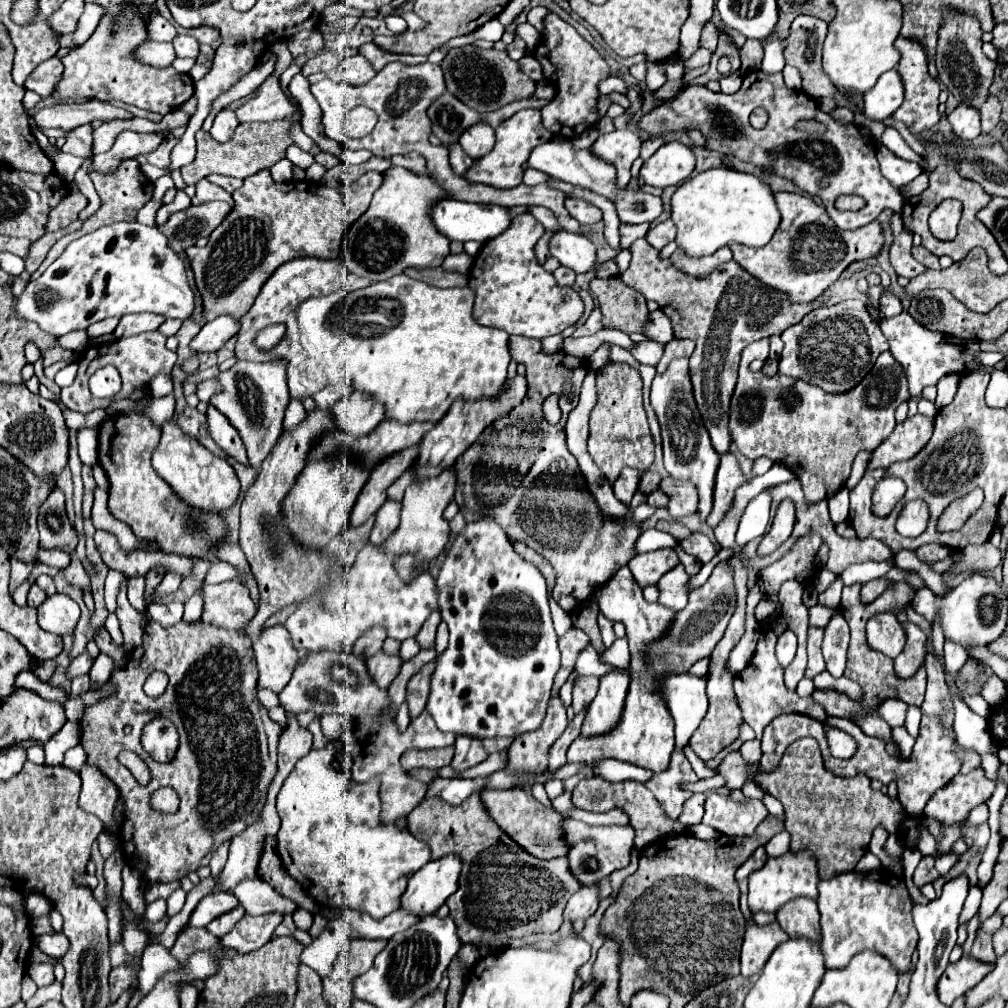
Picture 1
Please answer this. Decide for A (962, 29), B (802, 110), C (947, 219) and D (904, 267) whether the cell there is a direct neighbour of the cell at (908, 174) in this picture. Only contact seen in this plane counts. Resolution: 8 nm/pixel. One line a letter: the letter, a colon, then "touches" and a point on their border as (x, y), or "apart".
A: apart
B: touches (881, 171)
C: apart
D: apart

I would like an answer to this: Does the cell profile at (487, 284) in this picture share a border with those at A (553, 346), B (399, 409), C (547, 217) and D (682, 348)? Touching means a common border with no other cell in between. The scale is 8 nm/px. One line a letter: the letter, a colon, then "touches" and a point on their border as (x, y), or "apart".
A: touches (549, 335)
B: touches (475, 318)
C: touches (537, 221)
D: apart

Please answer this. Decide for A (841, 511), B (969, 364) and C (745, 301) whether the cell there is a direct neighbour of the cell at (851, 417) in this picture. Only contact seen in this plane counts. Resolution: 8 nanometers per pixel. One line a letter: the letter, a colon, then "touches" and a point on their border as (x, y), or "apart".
A: touches (835, 493)
B: touches (903, 371)
C: touches (736, 383)

